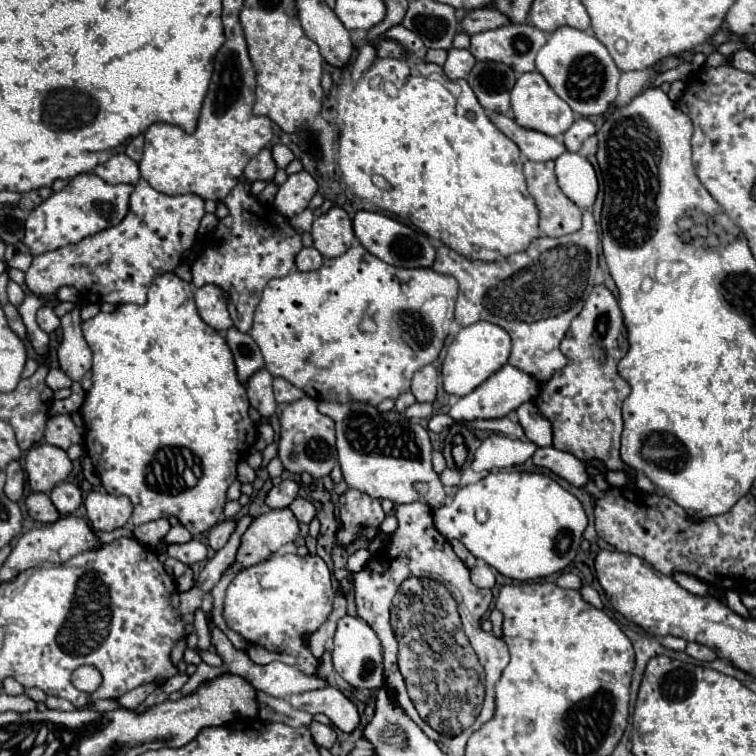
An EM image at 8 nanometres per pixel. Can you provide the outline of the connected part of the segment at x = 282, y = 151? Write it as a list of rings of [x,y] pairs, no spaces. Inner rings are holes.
[[[276,144],[276,146],[272,146],[272,148],[270,148],[270,152],[272,152],[272,158],[274,158],[274,162],[276,162],[276,166],[278,166],[278,168],[286,168],[286,166],[294,160],[294,154],[290,152],[290,148],[288,148],[288,146]]]

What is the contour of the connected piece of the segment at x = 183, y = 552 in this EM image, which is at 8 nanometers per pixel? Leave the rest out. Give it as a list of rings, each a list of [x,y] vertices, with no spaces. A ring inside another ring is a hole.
[[[190,540],[186,544],[170,544],[166,554],[184,564],[194,564],[194,562],[202,562],[206,558],[206,546],[198,540]]]

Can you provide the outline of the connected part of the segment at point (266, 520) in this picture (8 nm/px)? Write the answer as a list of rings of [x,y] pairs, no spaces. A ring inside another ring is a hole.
[[[290,508],[270,510],[270,512],[266,512],[266,514],[256,516],[256,518],[252,520],[252,524],[248,526],[248,530],[246,530],[246,532],[242,534],[242,538],[240,538],[240,546],[238,546],[238,552],[236,552],[236,560],[234,560],[234,562],[230,564],[230,568],[222,574],[220,582],[212,588],[212,596],[214,596],[214,622],[216,622],[216,626],[220,626],[220,630],[224,630],[224,634],[228,634],[228,638],[232,640],[232,644],[234,644],[236,648],[246,650],[246,648],[250,646],[250,642],[248,642],[246,638],[240,638],[240,634],[228,630],[228,626],[226,626],[226,622],[224,622],[224,618],[222,618],[222,602],[224,602],[224,592],[226,592],[228,584],[232,582],[232,578],[234,578],[240,570],[246,570],[246,568],[250,568],[250,566],[254,566],[254,564],[258,564],[258,562],[262,562],[262,560],[272,558],[284,544],[294,542],[294,540],[298,538],[298,534],[300,534],[300,526],[298,526],[298,520],[296,520],[296,516],[292,514]]]

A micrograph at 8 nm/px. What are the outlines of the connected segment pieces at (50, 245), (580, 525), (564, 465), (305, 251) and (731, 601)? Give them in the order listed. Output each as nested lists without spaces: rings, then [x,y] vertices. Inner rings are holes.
[[[80,174],[72,178],[64,190],[54,192],[48,200],[30,212],[24,232],[26,248],[38,256],[68,244],[76,244],[86,236],[120,224],[128,212],[128,198],[132,190],[132,184],[108,184],[96,174]]]
[[[514,470],[490,472],[480,482],[460,488],[450,504],[434,510],[434,524],[446,538],[458,538],[476,558],[482,558],[500,574],[512,580],[534,580],[560,572],[574,560],[588,520],[580,500],[566,492],[556,480],[538,472]]]
[[[546,446],[546,448],[538,448],[532,460],[536,466],[544,466],[544,468],[552,470],[560,478],[568,480],[572,486],[584,486],[584,484],[592,482],[592,476],[586,470],[586,462],[578,460],[570,452],[562,452],[552,446]]]
[[[302,248],[296,254],[296,268],[302,272],[318,270],[322,266],[322,254],[316,248]]]
[[[732,590],[732,592],[726,592],[726,604],[728,604],[728,608],[732,610],[732,612],[736,612],[738,616],[742,616],[742,618],[748,618],[750,614],[748,614],[748,608],[740,602],[740,596]]]

